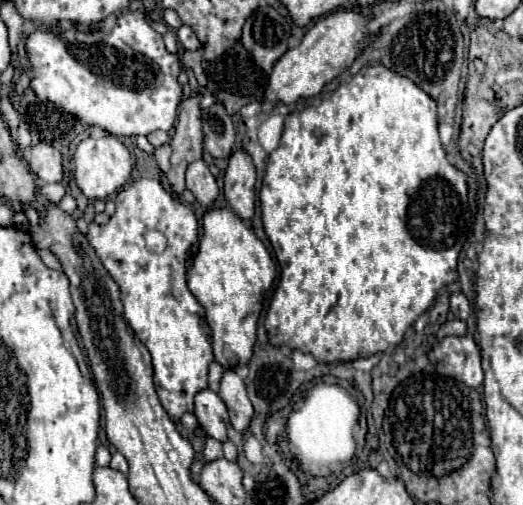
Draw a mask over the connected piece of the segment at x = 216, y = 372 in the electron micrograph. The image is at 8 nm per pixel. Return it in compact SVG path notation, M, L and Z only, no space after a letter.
M213 362L213 364L209 366L209 388L211 388L213 392L219 390L221 376L223 376L223 368L221 368L217 362Z

